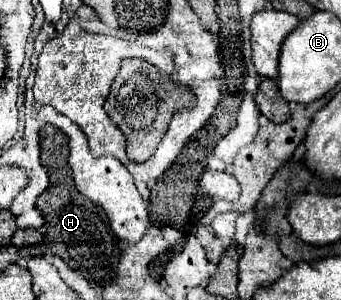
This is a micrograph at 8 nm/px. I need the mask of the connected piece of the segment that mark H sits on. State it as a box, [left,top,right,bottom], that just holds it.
[19,132,119,284]

